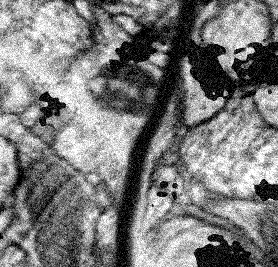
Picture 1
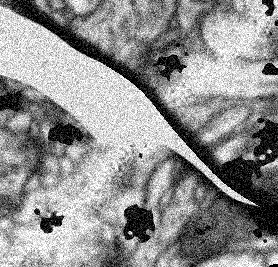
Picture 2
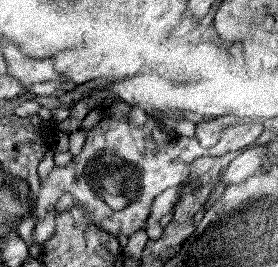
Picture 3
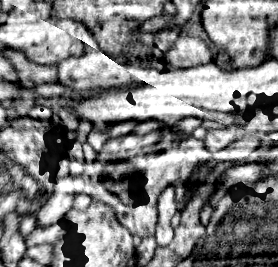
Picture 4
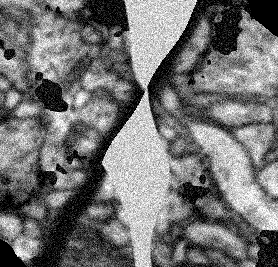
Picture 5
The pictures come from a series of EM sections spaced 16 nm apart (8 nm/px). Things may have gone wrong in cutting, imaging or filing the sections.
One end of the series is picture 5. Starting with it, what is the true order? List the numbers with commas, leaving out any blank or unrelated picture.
5, 1, 3, 2, 4

